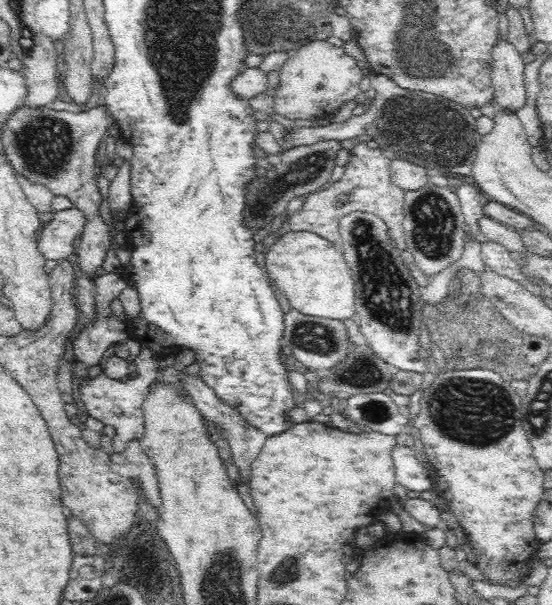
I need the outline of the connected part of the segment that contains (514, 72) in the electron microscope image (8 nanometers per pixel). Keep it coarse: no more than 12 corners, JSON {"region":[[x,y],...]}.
{"region":[[501,38],[491,55],[493,102],[526,104],[522,55]]}

